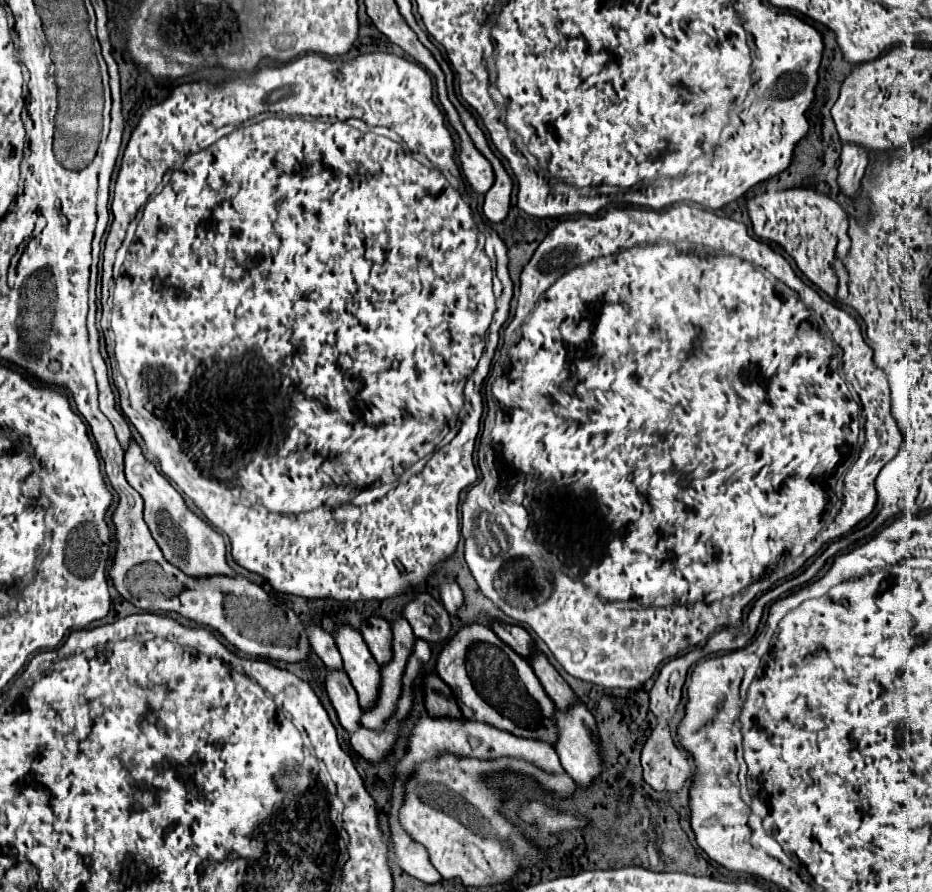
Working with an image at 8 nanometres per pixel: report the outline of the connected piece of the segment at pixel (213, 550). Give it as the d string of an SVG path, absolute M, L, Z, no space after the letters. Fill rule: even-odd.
M130 439L130 445L126 449L124 465L126 465L126 481L144 499L144 521L154 541L160 545L164 557L188 575L196 575L196 577L218 575L218 573L232 575L234 571L226 563L226 545L222 535L216 533L206 521L202 521L196 513L192 513L184 505L182 495L168 483L164 475L158 473L156 465L142 455L142 449L134 439Z

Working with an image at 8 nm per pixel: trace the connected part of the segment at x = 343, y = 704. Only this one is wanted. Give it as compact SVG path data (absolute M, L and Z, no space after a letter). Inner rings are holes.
M326 669L326 693L338 713L340 725L348 733L352 733L360 725L362 709L358 705L358 697L354 687L350 685L350 679L342 669Z

